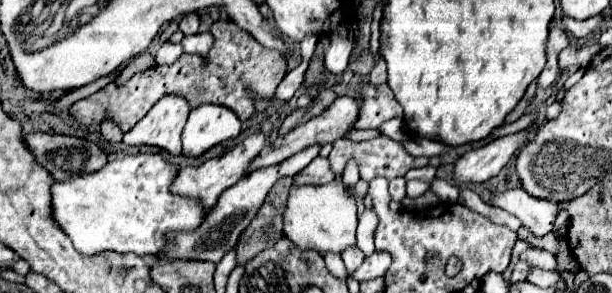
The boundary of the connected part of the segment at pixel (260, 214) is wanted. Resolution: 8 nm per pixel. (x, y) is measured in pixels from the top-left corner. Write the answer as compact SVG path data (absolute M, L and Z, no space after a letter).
M291 177L279 179L269 191L267 199L263 201L263 207L257 211L255 219L247 227L245 235L241 237L241 243L237 245L239 263L247 263L249 259L253 259L253 255L261 253L263 249L271 247L279 237L283 237L281 219L283 219L285 203L289 199L291 183L293 183Z

